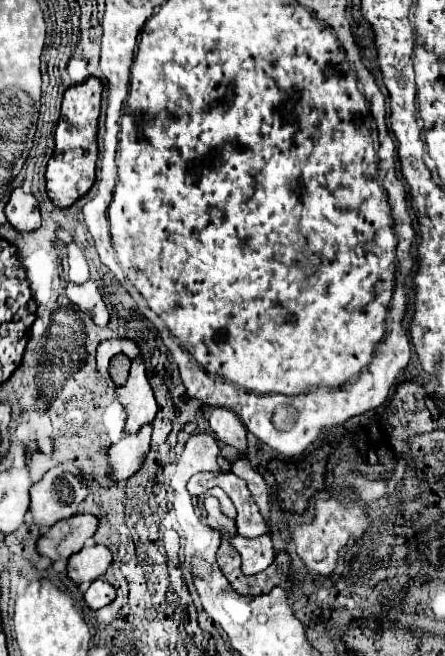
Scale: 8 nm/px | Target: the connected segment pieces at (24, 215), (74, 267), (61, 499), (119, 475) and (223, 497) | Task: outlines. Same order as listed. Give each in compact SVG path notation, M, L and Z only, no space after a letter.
M20 187L12 191L10 201L6 203L8 223L16 231L34 231L40 227L40 209L32 193L24 193Z
M58 229L56 231L58 239L62 239L68 247L68 265L70 265L70 281L74 283L82 283L82 281L88 281L90 275L88 275L88 261L86 257L82 255L82 251L78 249L78 245L74 243L72 235L66 231L66 229Z
M62 463L58 467L50 469L38 483L32 485L32 489L30 489L30 513L38 525L50 527L50 525L54 525L54 521L66 519L78 511L78 505L88 497L88 487L84 485L84 481L80 479L78 473L80 471L72 463Z
M144 425L134 435L124 435L116 445L108 449L110 455L110 467L116 481L130 479L144 463L144 457L150 449L150 433L152 425Z
M216 489L216 497L218 497L218 501L220 501L220 507L222 507L222 513L224 513L224 515L228 515L230 519L234 519L234 517L236 517L236 509L234 509L232 501L228 499L228 495L226 495L224 491Z

